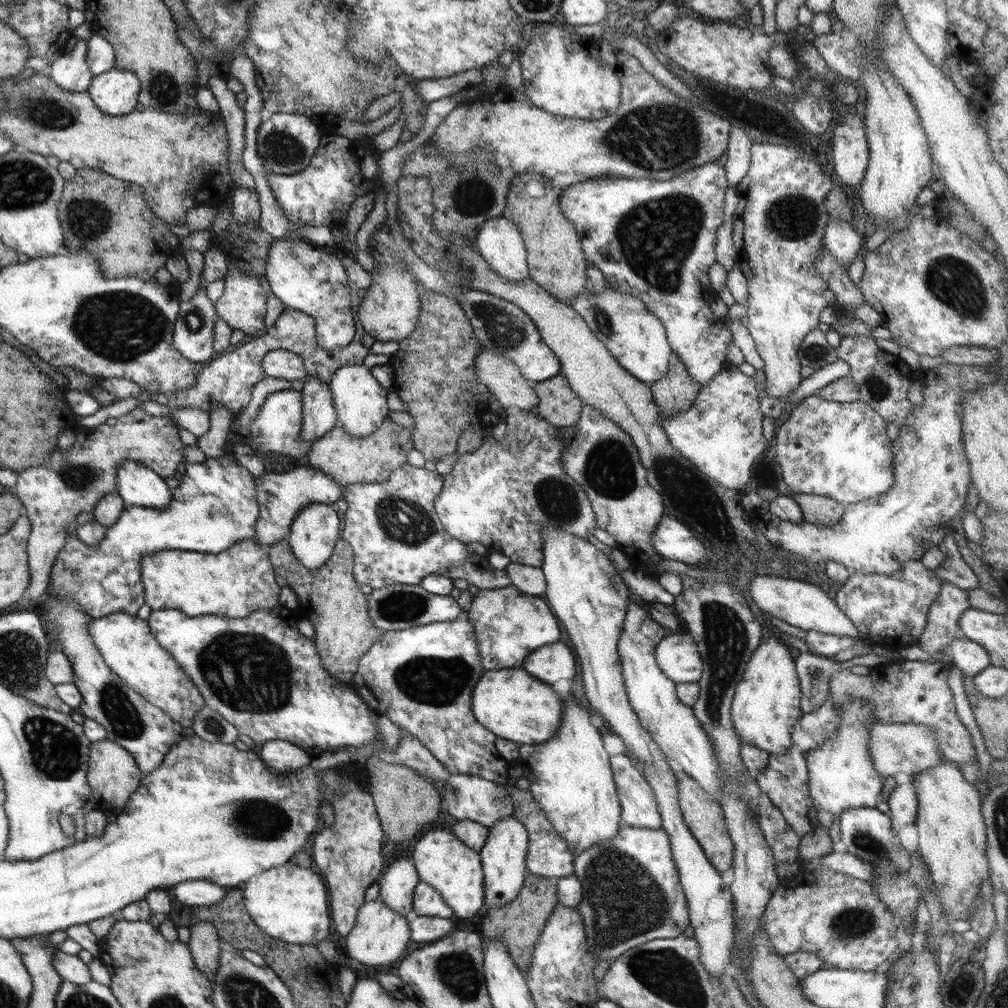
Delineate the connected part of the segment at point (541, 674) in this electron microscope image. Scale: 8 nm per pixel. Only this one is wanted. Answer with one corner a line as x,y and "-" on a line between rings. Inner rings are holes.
562,642
545,644
531,651
522,668
530,676
552,685
557,680
572,680
576,674
575,653

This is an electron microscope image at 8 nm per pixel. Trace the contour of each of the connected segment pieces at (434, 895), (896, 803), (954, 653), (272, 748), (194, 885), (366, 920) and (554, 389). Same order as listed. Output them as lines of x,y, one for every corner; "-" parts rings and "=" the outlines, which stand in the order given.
420,882
413,890
413,915
449,919
453,915
453,910
433,886
=
913,782
897,785
888,798
890,821
894,833
907,824
913,824
918,814
916,789
=
956,638
948,647
952,666
959,668
964,675
975,677
991,664
988,651
969,638
=
267,740
260,748
260,758
274,771
298,772
310,765
313,752
287,740
=
187,881
169,888
177,905
184,907
210,907
224,900
228,889
208,881
=
378,898
365,902
357,912
356,922
346,936
346,952
362,964
384,966
400,960
406,952
404,948
411,940
409,920
411,917
400,916
385,906
=
562,374
554,378
534,383
534,391
540,402
534,412
550,424
563,430
570,430
581,417
583,402
570,389

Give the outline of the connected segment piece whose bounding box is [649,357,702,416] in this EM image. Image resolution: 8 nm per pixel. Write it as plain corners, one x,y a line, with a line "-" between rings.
674,357
664,378
652,383
649,390
662,416
688,410
702,387
689,376
686,365
680,362
680,358

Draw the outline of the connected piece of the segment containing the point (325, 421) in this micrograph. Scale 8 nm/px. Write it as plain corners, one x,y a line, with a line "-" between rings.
307,376
302,394
301,440
314,442
323,437
338,424
334,401
328,383
322,383
317,376

